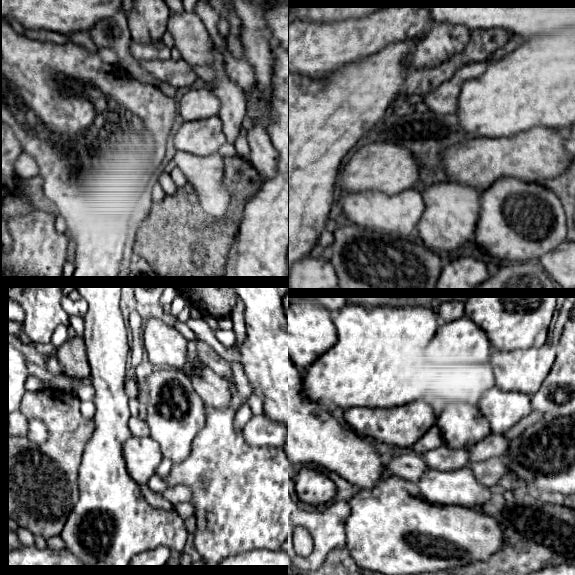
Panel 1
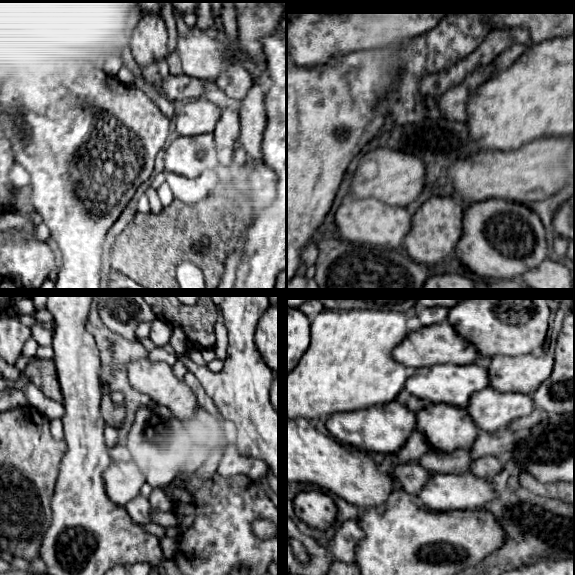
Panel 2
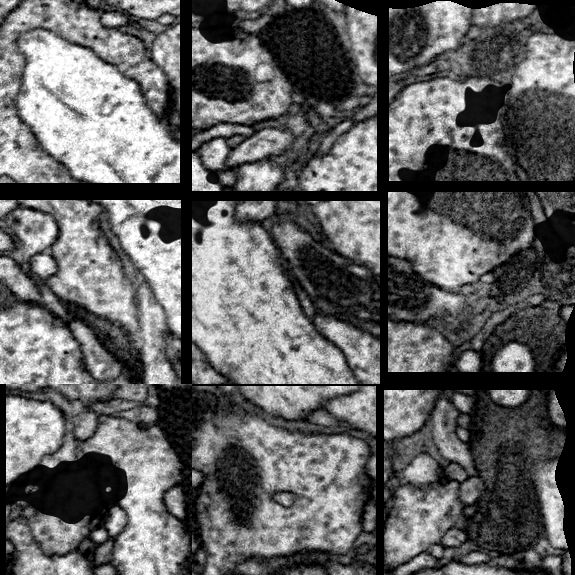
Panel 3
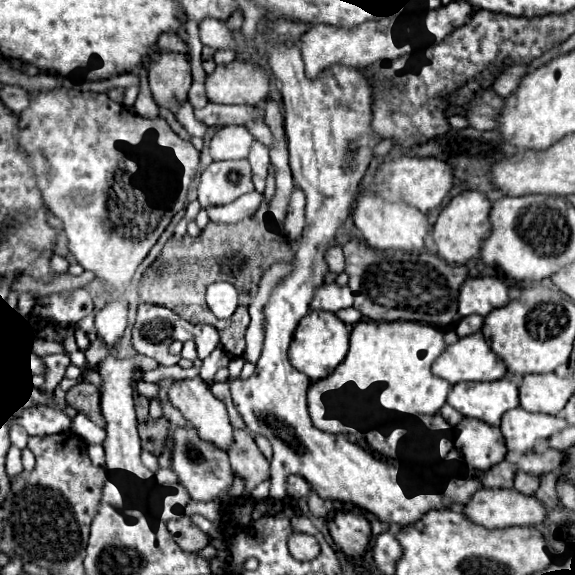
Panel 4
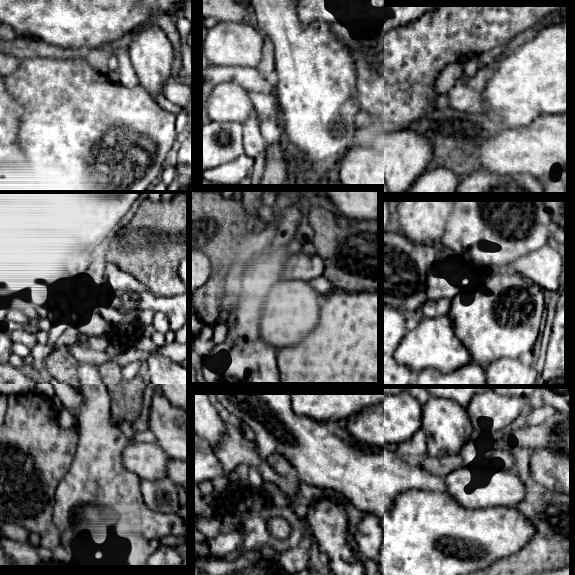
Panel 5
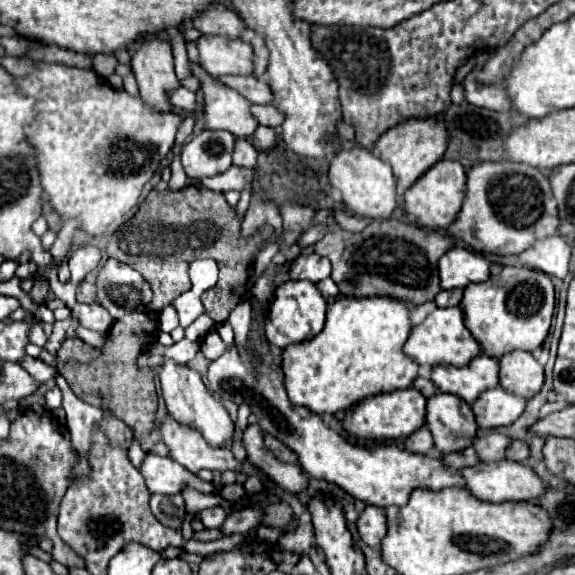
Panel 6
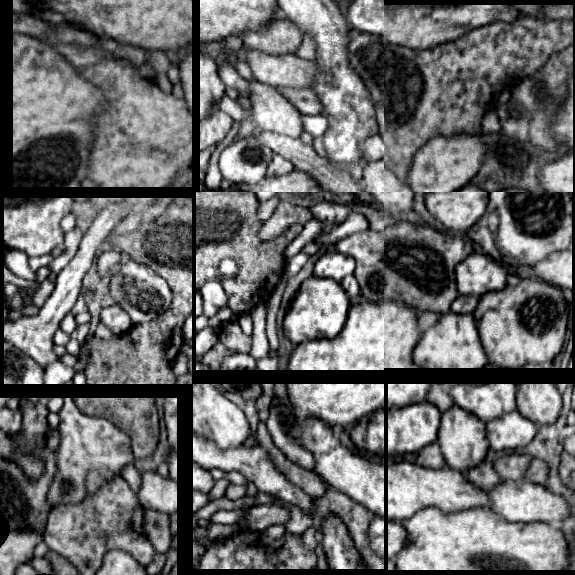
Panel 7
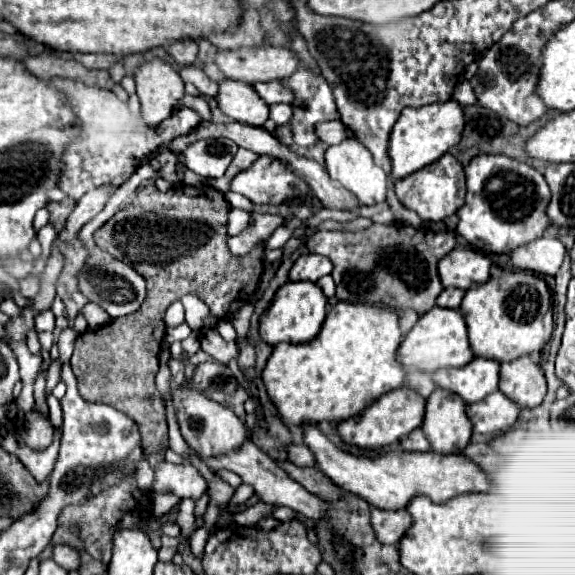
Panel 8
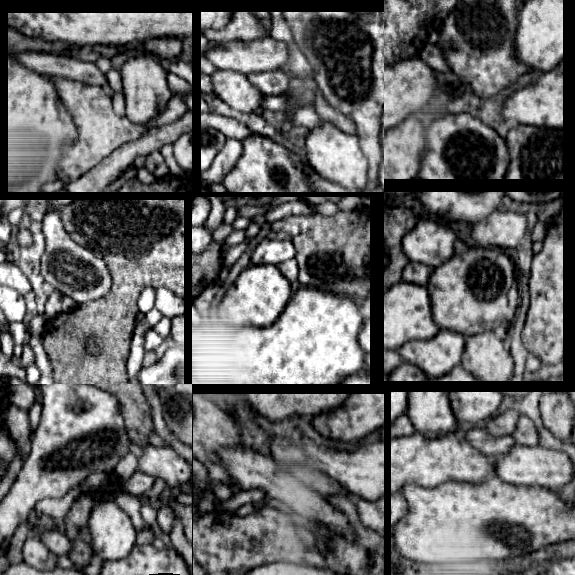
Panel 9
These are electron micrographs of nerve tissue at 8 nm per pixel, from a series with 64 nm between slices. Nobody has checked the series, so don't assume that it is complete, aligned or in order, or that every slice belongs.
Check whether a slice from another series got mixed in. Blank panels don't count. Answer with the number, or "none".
3

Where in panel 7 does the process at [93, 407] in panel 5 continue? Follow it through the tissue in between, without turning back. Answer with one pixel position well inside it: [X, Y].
[113, 520]

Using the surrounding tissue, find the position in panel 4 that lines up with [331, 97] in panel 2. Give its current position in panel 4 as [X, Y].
[339, 113]

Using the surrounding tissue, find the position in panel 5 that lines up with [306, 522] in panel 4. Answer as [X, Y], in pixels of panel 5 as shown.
[284, 504]

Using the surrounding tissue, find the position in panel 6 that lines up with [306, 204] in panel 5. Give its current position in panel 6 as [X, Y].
[313, 206]

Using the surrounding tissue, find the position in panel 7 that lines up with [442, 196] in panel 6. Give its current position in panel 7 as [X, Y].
[464, 202]

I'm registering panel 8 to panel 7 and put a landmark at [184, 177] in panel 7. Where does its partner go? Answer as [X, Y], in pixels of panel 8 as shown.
[144, 181]

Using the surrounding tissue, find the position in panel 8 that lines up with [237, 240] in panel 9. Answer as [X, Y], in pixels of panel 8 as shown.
[274, 256]

